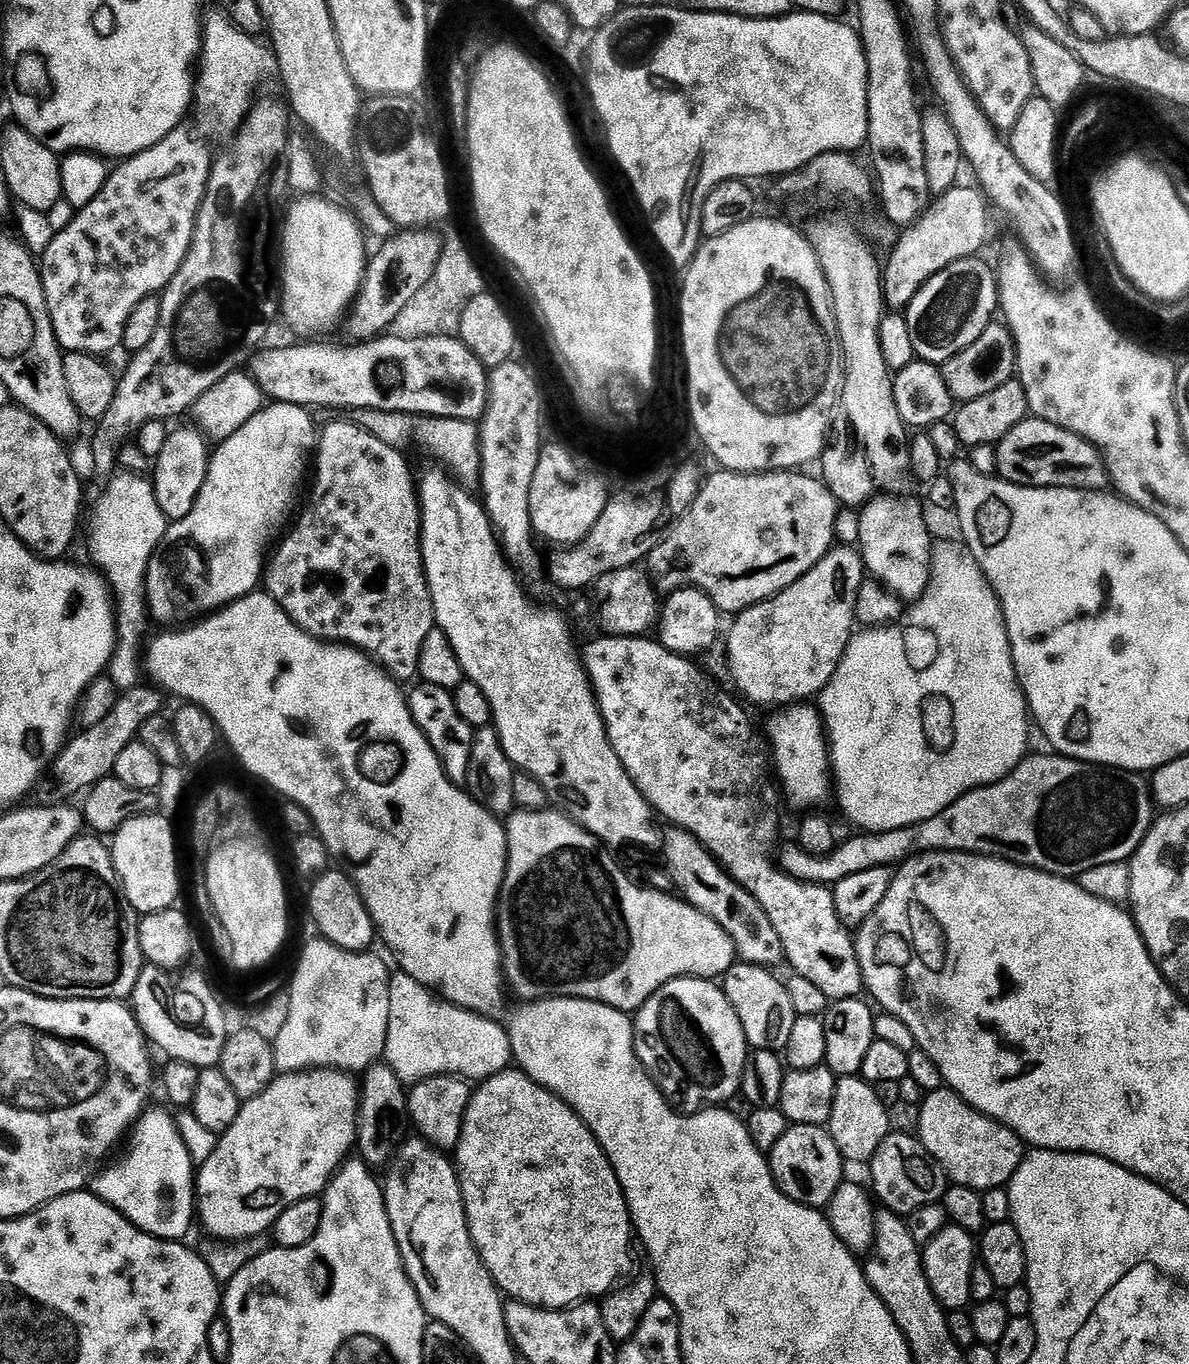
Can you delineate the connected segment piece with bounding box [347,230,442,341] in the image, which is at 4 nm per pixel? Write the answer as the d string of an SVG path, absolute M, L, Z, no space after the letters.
M400 230L376 253L371 253L364 270L364 281L360 283L360 294L351 309L348 328L353 337L361 341L373 339L387 333L398 314L405 309L406 302L414 294L424 292L433 283L438 266L442 236L436 230Z

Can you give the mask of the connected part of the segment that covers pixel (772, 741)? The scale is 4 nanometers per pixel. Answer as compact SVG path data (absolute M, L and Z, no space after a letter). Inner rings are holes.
M801 702L773 712L776 713L768 720L766 740L783 799L792 804L812 804L826 799L834 780L830 775L830 745L819 711L811 703Z

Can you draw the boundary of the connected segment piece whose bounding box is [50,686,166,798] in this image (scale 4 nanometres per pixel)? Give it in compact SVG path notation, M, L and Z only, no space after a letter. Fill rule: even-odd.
M139 686L125 691L117 699L114 710L102 718L102 722L87 725L83 730L71 737L65 743L61 753L56 757L50 768L50 776L56 779L56 784L60 787L61 797L72 798L75 792L83 793L85 790L93 788L99 780L105 780L112 775L114 762L118 762L118 754L126 750L133 740L139 737L142 726L148 719L161 715L165 711L165 693L159 687Z

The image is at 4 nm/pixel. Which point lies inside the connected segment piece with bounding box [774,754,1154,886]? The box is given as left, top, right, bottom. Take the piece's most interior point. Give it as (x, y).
(1062, 816)

